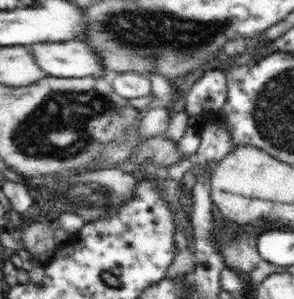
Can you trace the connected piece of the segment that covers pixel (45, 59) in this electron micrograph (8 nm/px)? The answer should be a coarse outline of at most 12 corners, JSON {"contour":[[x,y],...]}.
{"contour":[[82,41],[30,44],[46,75],[109,76]]}

